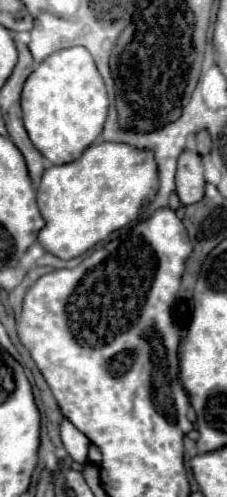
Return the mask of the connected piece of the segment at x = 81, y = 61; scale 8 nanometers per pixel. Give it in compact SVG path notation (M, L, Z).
M71 47L39 63L23 85L21 107L23 123L33 145L53 165L65 165L79 159L83 151L99 139L107 119L109 97L91 53L85 47Z

